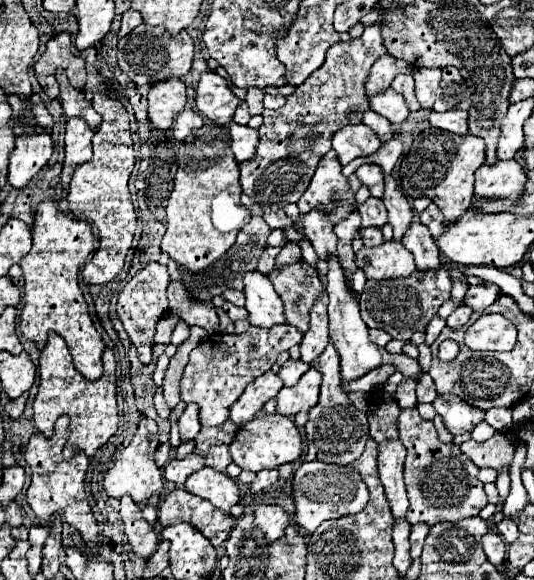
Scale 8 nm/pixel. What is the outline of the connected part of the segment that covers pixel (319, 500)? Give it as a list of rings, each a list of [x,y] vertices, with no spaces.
[[[321,461],[303,463],[293,477],[293,495],[295,495],[295,523],[313,533],[323,521],[355,515],[365,509],[369,501],[369,489],[363,483],[363,477],[351,465],[327,465]]]

